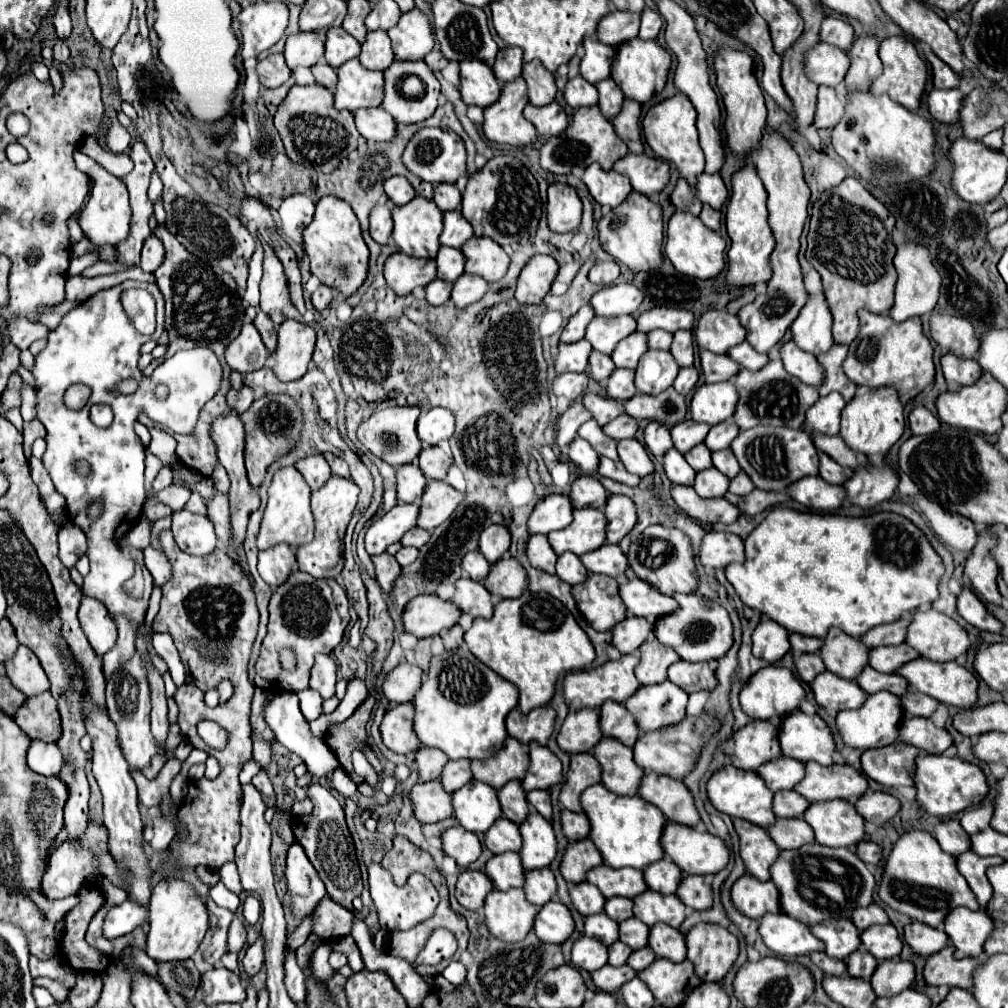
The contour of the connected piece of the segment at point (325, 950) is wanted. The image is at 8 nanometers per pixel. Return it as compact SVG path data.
M328 943L320 945L314 953L312 953L312 961L310 961L310 967L312 967L312 975L316 975L316 979L320 983L328 983L328 979L334 975L334 971L330 969L330 963L328 963L328 957L332 953L332 947Z

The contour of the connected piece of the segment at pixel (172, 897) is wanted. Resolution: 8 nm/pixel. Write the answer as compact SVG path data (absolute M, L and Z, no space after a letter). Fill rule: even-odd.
M162 879L152 889L150 899L150 933L146 953L156 963L190 959L208 931L208 909L202 899L194 893L192 885L182 879Z

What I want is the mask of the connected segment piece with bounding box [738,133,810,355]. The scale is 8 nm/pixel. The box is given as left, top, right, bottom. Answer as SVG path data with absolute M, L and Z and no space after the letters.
M766 133L762 139L762 149L758 153L752 153L754 167L758 171L758 177L762 179L766 191L768 191L768 225L774 233L776 247L770 255L770 267L772 277L768 281L766 295L758 295L754 303L740 309L738 319L742 327L748 331L746 341L760 353L768 353L786 333L786 329L792 325L792 321L798 317L800 309L806 305L806 291L802 281L802 269L798 263L798 251L800 251L800 235L804 221L808 217L806 205L810 199L810 189L802 177L802 165L794 149L788 145L788 141L782 135Z

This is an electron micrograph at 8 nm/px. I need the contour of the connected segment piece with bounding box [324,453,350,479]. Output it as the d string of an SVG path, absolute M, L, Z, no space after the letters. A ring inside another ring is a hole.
M324 453L324 457L326 457L326 461L328 461L328 465L330 465L330 469L332 469L332 473L334 475L338 475L338 477L350 477L350 471L348 471L348 463L346 461L342 461L340 457L336 457L336 455L332 455L332 453Z

